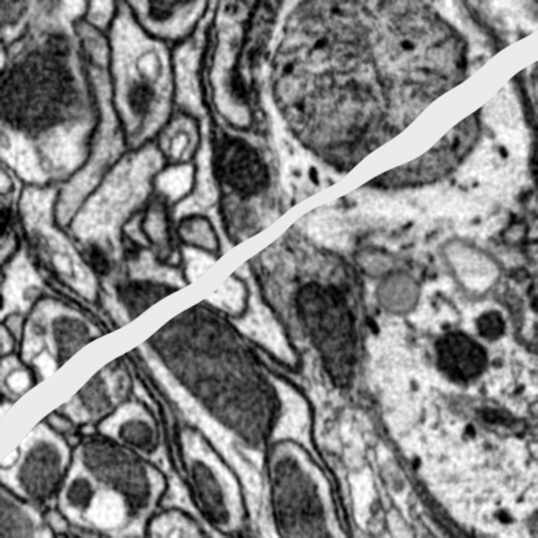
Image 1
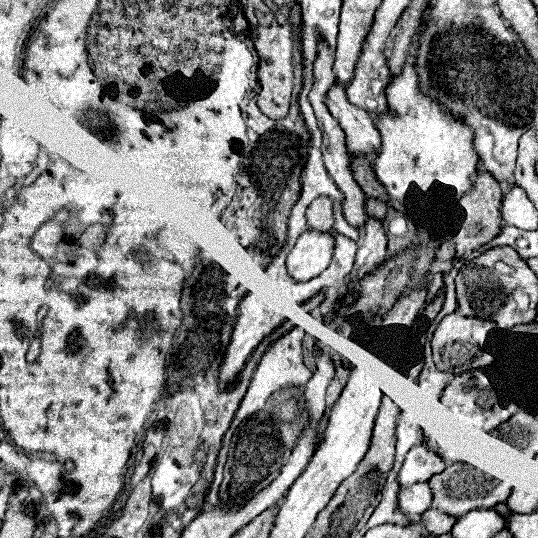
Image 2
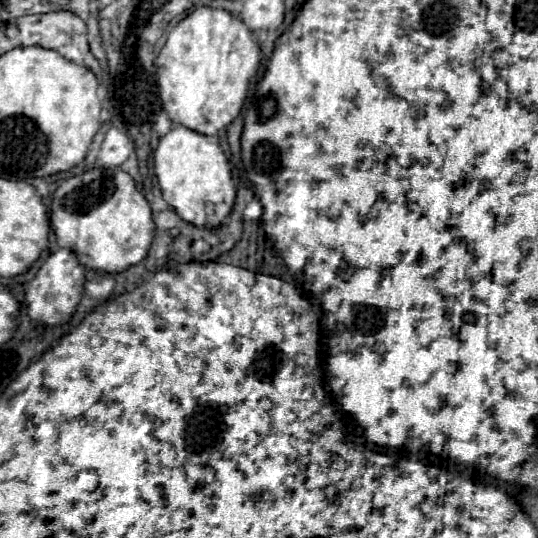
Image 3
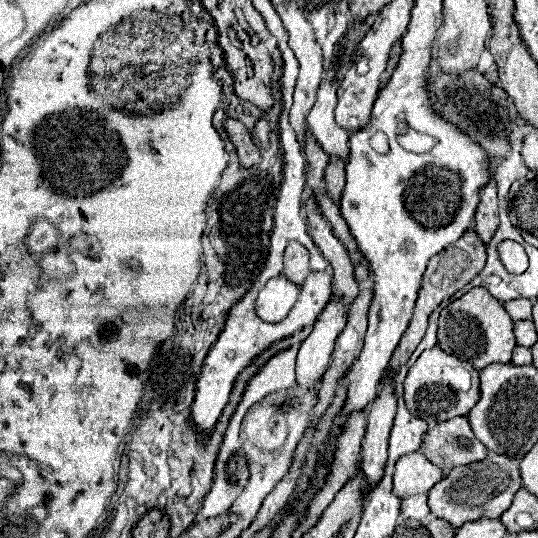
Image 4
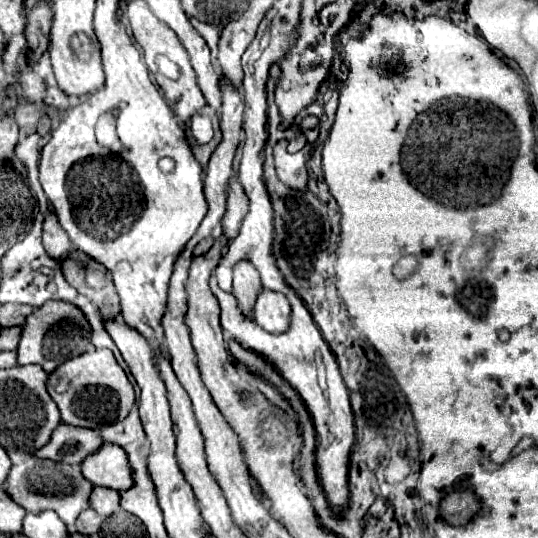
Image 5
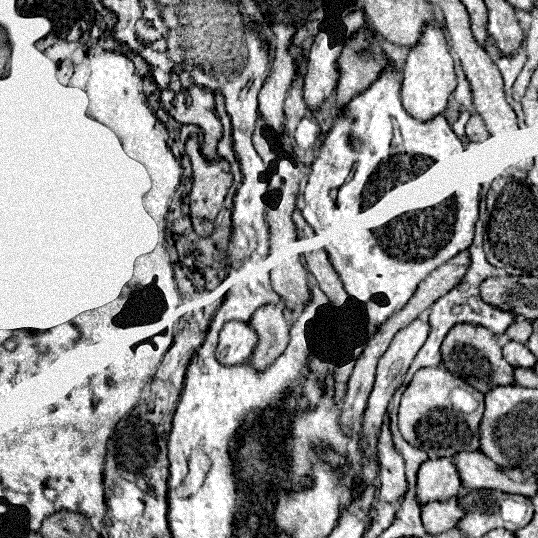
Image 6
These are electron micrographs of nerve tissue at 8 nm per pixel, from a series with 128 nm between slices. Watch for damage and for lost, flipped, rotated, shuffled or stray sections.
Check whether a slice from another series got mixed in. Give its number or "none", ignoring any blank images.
3

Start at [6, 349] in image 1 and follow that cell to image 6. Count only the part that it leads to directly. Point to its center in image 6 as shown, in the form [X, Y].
[517, 354]

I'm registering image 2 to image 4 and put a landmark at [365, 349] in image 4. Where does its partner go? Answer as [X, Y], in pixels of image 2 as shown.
[390, 317]

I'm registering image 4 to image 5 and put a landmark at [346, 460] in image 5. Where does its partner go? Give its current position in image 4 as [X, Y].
[191, 460]

